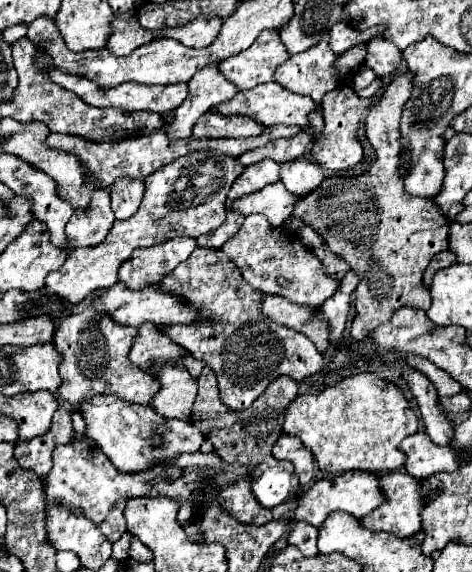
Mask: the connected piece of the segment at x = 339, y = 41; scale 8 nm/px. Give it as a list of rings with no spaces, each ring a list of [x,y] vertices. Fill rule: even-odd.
[[[338,22],[328,32],[328,36],[330,36],[330,50],[334,54],[342,54],[344,50],[348,50],[348,48],[360,44],[360,42],[368,42],[370,38],[378,36],[382,30],[384,30],[384,26],[380,26],[380,28],[368,28],[364,32],[356,32],[356,30],[350,30],[350,24]]]

